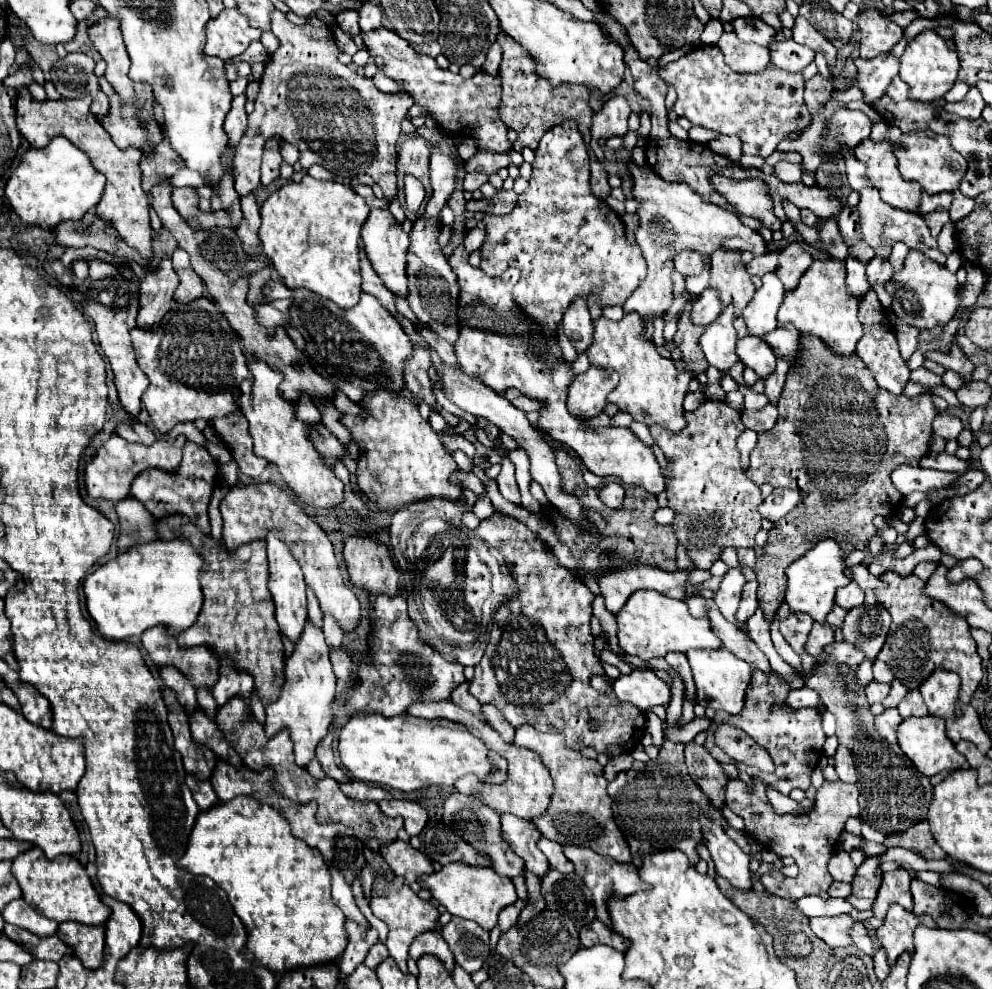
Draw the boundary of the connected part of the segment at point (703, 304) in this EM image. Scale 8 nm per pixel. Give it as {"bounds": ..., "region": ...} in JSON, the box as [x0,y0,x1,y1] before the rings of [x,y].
{"bounds":[692,287,722,325],"region":[[[708,287],[698,297],[698,301],[696,301],[694,309],[692,309],[692,321],[698,323],[698,325],[700,323],[708,325],[708,323],[712,323],[718,317],[720,311],[722,311],[722,301],[718,301],[718,293],[714,293],[714,289]]]}

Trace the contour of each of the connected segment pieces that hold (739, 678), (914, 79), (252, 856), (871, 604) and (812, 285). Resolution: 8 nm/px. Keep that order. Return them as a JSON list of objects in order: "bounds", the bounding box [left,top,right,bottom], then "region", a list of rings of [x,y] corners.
[{"bounds":[686,647,752,713],"region":[[[726,647],[692,649],[690,653],[686,653],[686,657],[692,667],[698,703],[702,707],[712,707],[716,711],[722,709],[726,713],[740,713],[744,707],[744,691],[746,691],[750,677],[752,677],[752,667],[746,665],[746,661],[734,657],[734,653],[730,653]]]},{"bounds":[900,29,960,101],"region":[[[926,29],[918,33],[912,41],[908,41],[904,55],[900,57],[900,77],[910,85],[910,99],[916,101],[934,101],[944,97],[946,91],[956,81],[960,69],[960,59],[954,49],[948,47],[946,39],[940,37],[934,29]]]},{"bounds":[178,797,346,973],"region":[[[234,797],[232,801],[218,801],[214,807],[200,811],[190,833],[186,853],[178,861],[192,875],[206,875],[228,893],[228,899],[242,919],[248,941],[244,949],[254,953],[256,963],[268,967],[274,973],[284,973],[296,967],[310,967],[336,961],[346,949],[344,917],[330,897],[330,873],[316,849],[310,849],[304,841],[296,839],[286,819],[268,805],[262,805],[252,797]]]},{"bounds":[842,591,890,657],"region":[[[866,591],[866,601],[848,611],[842,633],[844,641],[858,645],[866,657],[876,657],[890,633],[890,613],[878,605],[872,591]]]},{"bounds":[778,259,862,355],"region":[[[814,259],[810,269],[802,275],[796,289],[784,295],[778,311],[778,323],[792,323],[800,333],[822,337],[832,351],[852,355],[862,337],[862,323],[858,321],[858,299],[850,297],[846,289],[846,269],[840,259]]]}]

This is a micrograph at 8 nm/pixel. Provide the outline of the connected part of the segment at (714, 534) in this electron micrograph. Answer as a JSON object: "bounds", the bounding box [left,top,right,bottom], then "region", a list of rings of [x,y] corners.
{"bounds":[654,399,762,569],"region":[[[706,399],[696,411],[686,413],[686,423],[682,433],[658,429],[654,441],[664,451],[672,475],[666,495],[668,507],[676,511],[674,533],[686,545],[692,563],[698,569],[710,569],[724,547],[754,547],[754,537],[762,529],[762,517],[756,509],[762,497],[760,487],[746,477],[740,463],[736,439],[746,429],[740,411],[734,411],[724,401]]]}

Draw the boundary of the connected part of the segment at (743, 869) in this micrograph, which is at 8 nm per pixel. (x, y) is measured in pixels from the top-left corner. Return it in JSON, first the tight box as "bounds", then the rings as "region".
{"bounds":[702,813,750,889],"region":[[[702,813],[704,841],[714,859],[716,873],[726,877],[738,889],[750,889],[750,857],[724,833],[720,825],[714,825],[706,813]]]}

